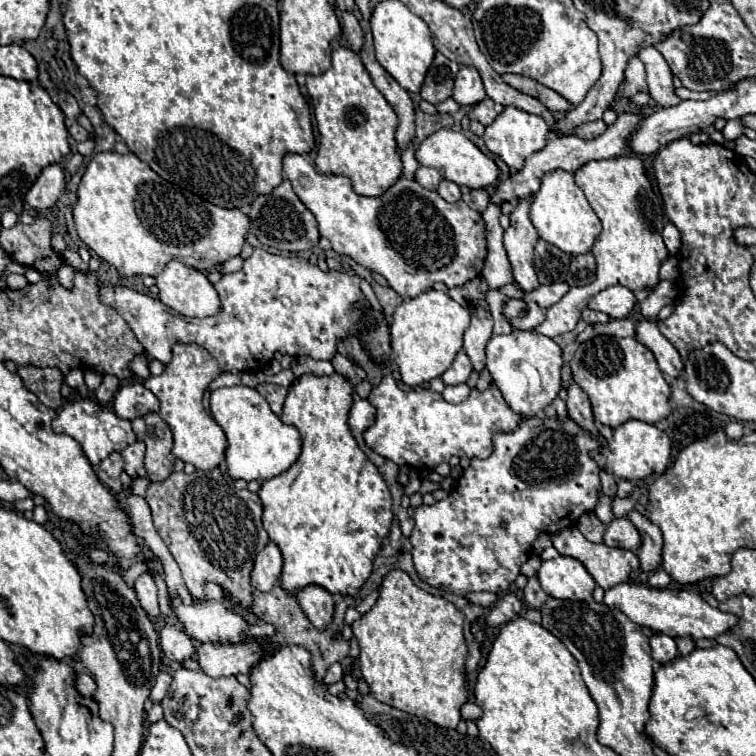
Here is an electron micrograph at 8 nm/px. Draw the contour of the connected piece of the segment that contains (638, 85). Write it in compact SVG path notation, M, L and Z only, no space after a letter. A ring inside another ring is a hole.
M635 56L635 58L631 58L631 62L627 64L627 70L625 70L623 96L625 98L631 98L631 96L635 96L641 90L647 90L647 84L645 84L645 68L639 62L639 58Z

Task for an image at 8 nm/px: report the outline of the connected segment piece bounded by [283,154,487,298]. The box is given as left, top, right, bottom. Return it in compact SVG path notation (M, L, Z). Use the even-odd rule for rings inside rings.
M287 154L283 158L283 172L289 178L299 200L315 214L319 222L319 232L331 242L333 250L337 254L353 258L357 264L365 266L367 270L385 276L389 286L401 298L415 298L435 282L443 282L447 288L455 288L481 276L483 262L487 256L485 222L481 214L471 210L463 200L449 204L443 198L439 198L437 192L425 190L415 180L403 176L379 198L359 196L353 192L349 178L321 176L317 174L311 160L301 154Z

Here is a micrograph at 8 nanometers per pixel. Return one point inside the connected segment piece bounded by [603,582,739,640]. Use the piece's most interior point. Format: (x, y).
(679, 612)

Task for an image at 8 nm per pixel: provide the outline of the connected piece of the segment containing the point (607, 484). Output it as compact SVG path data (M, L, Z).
M601 470L599 472L599 476L601 476L601 490L607 494L607 496L615 496L615 478L613 478L613 474L609 474L607 470Z

